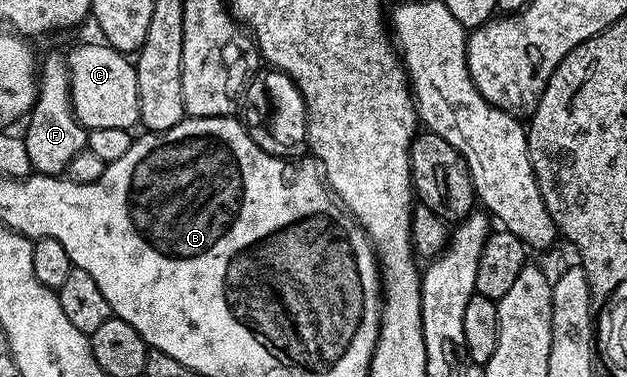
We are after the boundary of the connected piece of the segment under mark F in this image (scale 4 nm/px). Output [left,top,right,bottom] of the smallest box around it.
[21,52,87,177]

